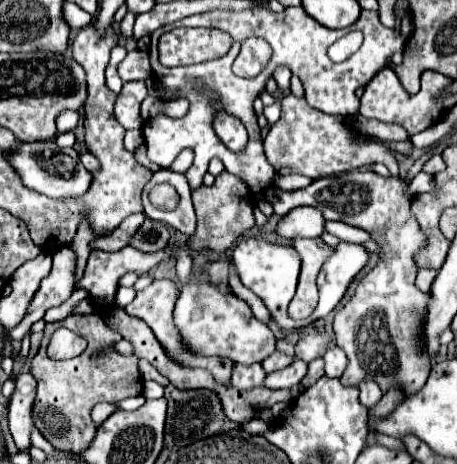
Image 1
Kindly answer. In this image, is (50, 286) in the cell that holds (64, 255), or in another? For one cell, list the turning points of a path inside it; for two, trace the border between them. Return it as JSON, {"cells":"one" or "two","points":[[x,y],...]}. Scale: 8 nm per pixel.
{"cells":"one","points":[[64,272]]}

